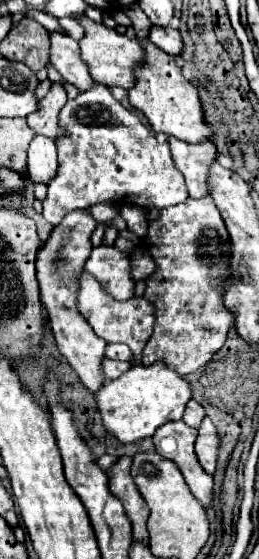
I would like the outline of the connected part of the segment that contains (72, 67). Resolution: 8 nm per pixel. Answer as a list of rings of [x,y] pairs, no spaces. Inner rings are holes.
[[[57,32],[49,34],[51,38],[51,64],[59,70],[59,74],[79,88],[79,92],[89,90],[95,82],[89,74],[89,66],[81,58],[79,42],[71,36],[63,36]]]

